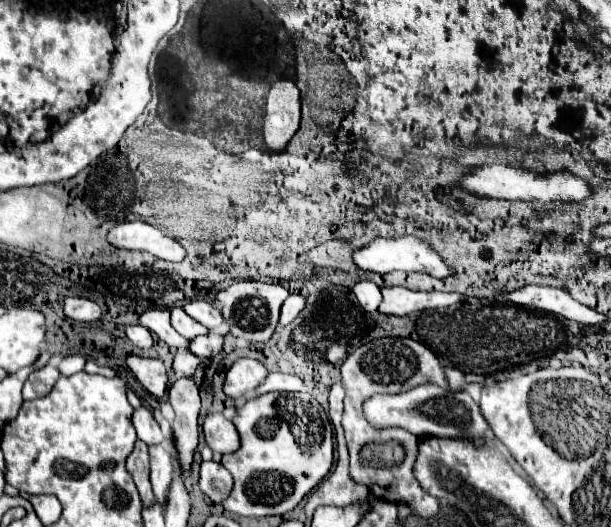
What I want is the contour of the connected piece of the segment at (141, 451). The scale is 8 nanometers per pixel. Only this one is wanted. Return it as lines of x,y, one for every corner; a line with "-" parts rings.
136,441
136,445
134,445
134,451
130,453
130,457
126,461
126,469
138,487
138,493
142,497
144,507
152,507
154,505
154,493
152,493
150,479
148,479
148,469
150,469
148,467
148,447
140,445
140,441

